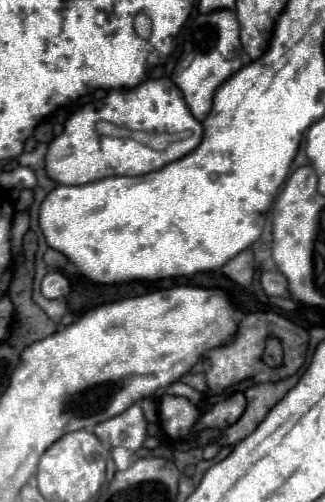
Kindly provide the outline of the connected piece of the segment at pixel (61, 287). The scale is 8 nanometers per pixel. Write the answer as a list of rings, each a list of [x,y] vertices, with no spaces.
[[[47,272],[41,282],[41,294],[45,298],[65,298],[69,290],[69,280],[61,272]]]

